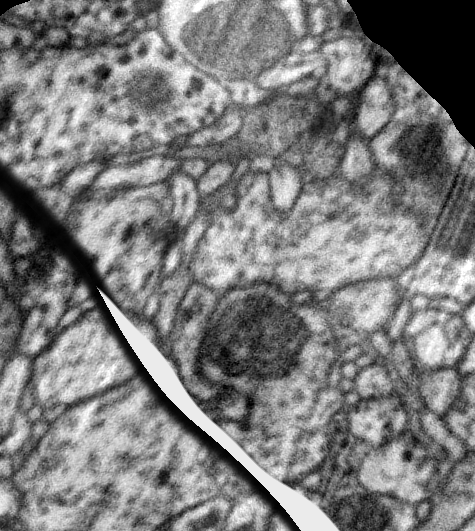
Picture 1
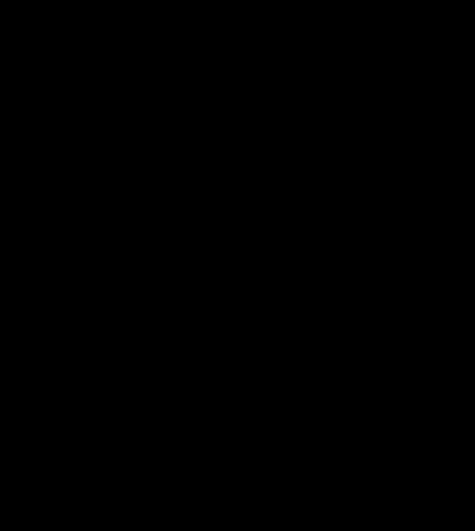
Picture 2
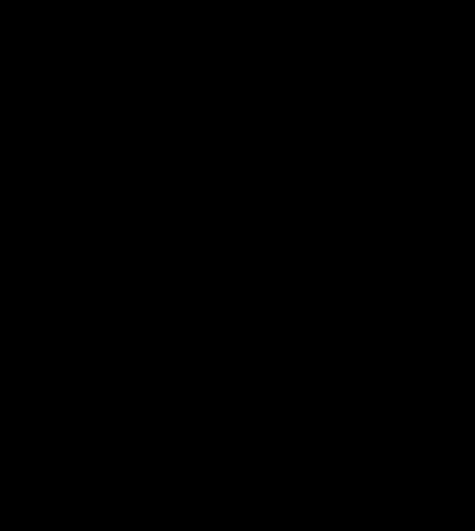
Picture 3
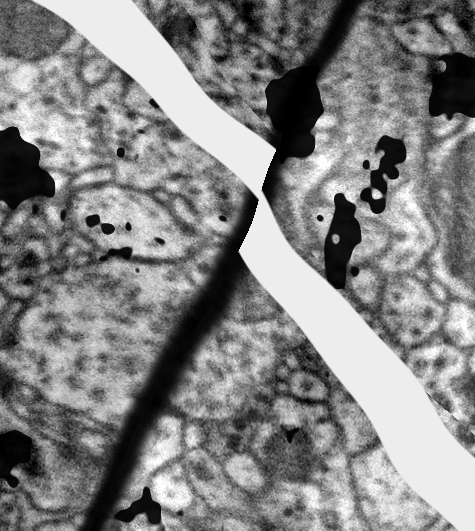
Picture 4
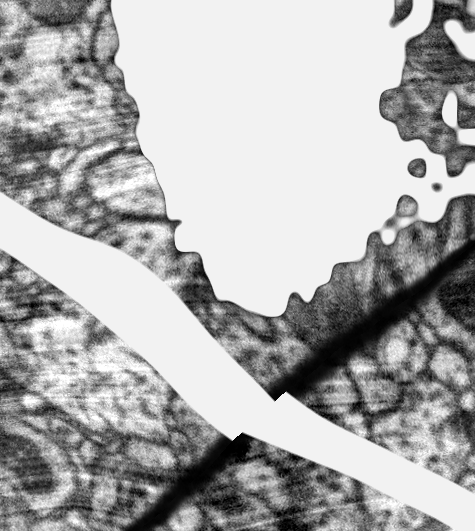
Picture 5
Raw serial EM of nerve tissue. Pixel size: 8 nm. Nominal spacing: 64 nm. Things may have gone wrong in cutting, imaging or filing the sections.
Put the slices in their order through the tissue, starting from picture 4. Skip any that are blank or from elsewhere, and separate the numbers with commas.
4, 5, 1

